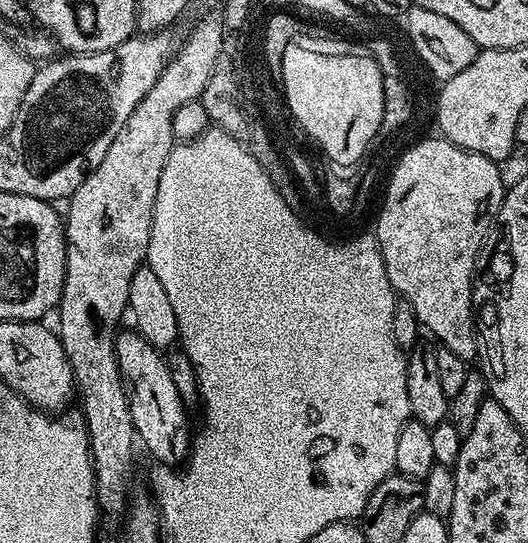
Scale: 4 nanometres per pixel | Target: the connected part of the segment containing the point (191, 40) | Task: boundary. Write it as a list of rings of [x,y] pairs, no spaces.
[[[220,16],[205,17],[202,21],[197,21],[193,25],[193,30],[185,37],[185,42],[176,46],[172,61],[165,64],[165,69],[159,75],[159,79],[155,79],[155,85],[151,87],[151,91],[147,91],[147,95],[143,95],[143,99],[139,99],[139,103],[135,107],[135,111],[131,111],[131,119],[127,119],[127,123],[123,123],[123,131],[119,131],[119,135],[115,135],[115,143],[111,143],[111,147],[107,147],[107,155],[103,155],[103,163],[99,163],[99,167],[95,167],[87,175],[87,179],[73,192],[73,196],[68,198],[67,206],[69,210],[64,210],[63,224],[65,227],[65,282],[63,283],[63,291],[61,292],[61,300],[59,308],[56,310],[55,318],[61,324],[59,328],[59,336],[61,346],[65,352],[65,357],[71,363],[71,371],[73,372],[73,383],[75,386],[75,397],[79,402],[81,400],[80,416],[85,422],[85,430],[89,432],[89,455],[93,458],[93,491],[97,494],[97,508],[100,516],[111,521],[122,518],[127,506],[130,504],[129,495],[129,475],[133,465],[133,441],[135,445],[135,430],[133,420],[131,419],[131,411],[129,410],[129,400],[125,397],[125,384],[121,381],[121,372],[117,366],[117,334],[119,332],[117,324],[121,321],[121,316],[126,316],[129,308],[129,292],[131,291],[131,279],[135,279],[135,271],[142,268],[143,262],[146,260],[149,251],[149,240],[151,239],[151,227],[153,226],[153,208],[155,207],[155,199],[159,191],[159,175],[163,175],[163,167],[169,158],[169,152],[173,150],[175,138],[173,135],[173,119],[175,111],[179,111],[179,107],[183,107],[183,103],[191,103],[198,100],[201,93],[207,87],[207,79],[211,79],[211,75],[215,71],[215,63],[221,54],[222,45],[226,44],[227,33],[221,24]]]

